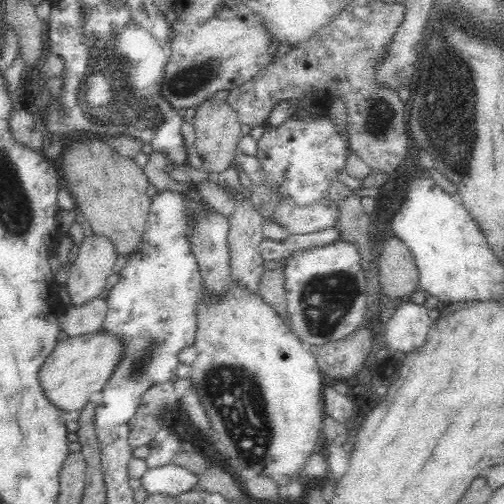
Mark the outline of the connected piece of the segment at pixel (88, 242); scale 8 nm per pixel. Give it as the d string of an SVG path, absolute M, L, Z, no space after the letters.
M91 234L84 238L79 249L64 284L73 306L87 304L100 297L118 258L116 247L108 237Z

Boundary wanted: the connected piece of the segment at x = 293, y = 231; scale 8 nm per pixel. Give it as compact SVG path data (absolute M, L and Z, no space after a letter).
M281 198L274 212L273 220L285 228L288 235L304 235L332 228L338 218L337 203L329 198L300 206L291 198Z

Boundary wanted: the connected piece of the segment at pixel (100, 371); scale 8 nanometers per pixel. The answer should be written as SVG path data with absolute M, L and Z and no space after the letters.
M99 331L68 337L60 341L40 365L40 372L38 372L40 387L50 404L63 412L84 408L84 405L89 403L90 395L101 392L102 388L108 384L124 347L125 344L119 336Z

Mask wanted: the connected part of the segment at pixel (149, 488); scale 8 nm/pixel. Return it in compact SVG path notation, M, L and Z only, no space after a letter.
M174 463L147 469L140 479L147 494L166 494L171 497L190 491L199 482L197 474Z

